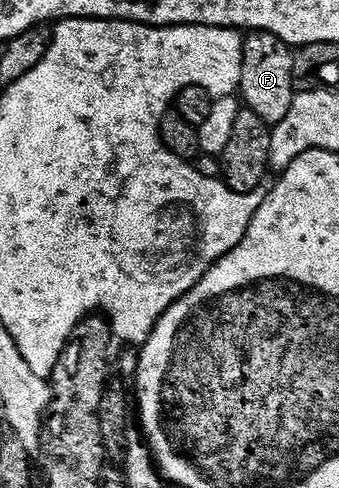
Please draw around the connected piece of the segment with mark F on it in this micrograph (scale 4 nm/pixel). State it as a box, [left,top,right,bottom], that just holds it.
[238,31,297,126]

